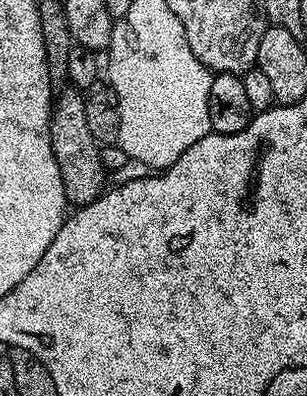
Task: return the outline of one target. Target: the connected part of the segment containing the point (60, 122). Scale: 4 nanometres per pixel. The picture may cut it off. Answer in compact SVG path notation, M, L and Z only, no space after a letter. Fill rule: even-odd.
M75 87L59 90L54 101L52 119L49 124L50 139L54 159L58 163L58 171L62 175L62 187L68 200L68 205L79 207L89 205L100 198L105 192L104 176L106 170L100 162L100 149L97 142L88 136L86 115L84 114L84 93Z

